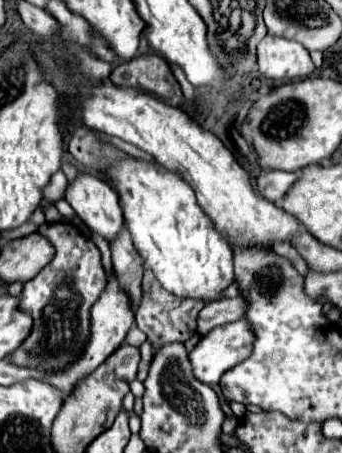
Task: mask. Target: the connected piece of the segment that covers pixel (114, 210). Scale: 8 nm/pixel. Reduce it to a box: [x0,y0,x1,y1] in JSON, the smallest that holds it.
[64,173,124,241]

